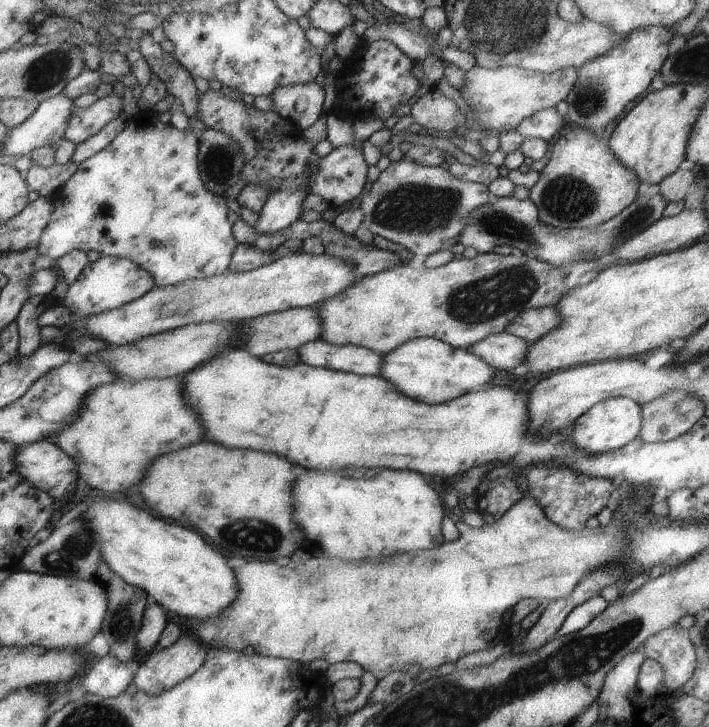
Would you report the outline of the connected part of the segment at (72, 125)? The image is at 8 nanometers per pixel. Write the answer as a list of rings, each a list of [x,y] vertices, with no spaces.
[[[115,93],[99,98],[89,108],[76,107],[68,120],[63,138],[80,144],[98,134],[110,120],[116,120],[123,112],[123,98]]]

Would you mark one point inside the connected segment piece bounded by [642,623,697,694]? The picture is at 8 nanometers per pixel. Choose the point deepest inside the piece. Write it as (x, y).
(672, 648)

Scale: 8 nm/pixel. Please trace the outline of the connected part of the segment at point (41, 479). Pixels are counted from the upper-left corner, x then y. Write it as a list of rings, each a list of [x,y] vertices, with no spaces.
[[[50,439],[39,440],[32,444],[22,444],[17,446],[18,452],[14,456],[16,470],[38,490],[48,492],[48,496],[52,496],[56,501],[64,498],[66,494],[70,494],[76,484],[78,484],[78,468],[74,464],[71,456],[68,456],[62,448],[58,448],[56,443]]]

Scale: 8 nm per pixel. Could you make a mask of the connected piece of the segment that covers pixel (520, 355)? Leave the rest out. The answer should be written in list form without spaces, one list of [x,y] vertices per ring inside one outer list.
[[[502,331],[486,336],[484,340],[478,340],[472,346],[468,346],[466,350],[479,356],[496,371],[503,368],[504,370],[512,370],[526,361],[528,344],[529,342],[526,340]]]

